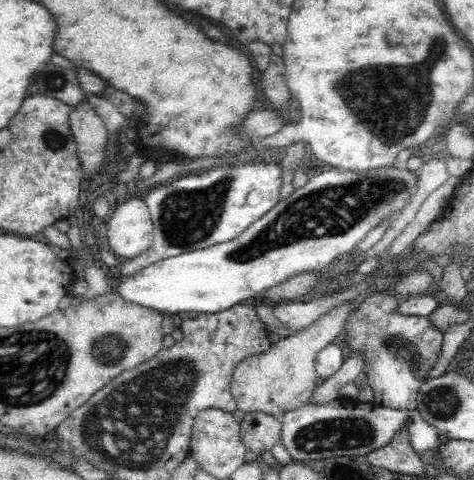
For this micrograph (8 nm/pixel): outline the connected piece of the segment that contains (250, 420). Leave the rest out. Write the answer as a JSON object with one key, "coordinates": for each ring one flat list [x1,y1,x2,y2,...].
{"coordinates":[[251,412,245,413,240,422,240,437,247,453,251,457,260,457,264,450,270,450,273,445,280,442,281,419,267,413]]}

